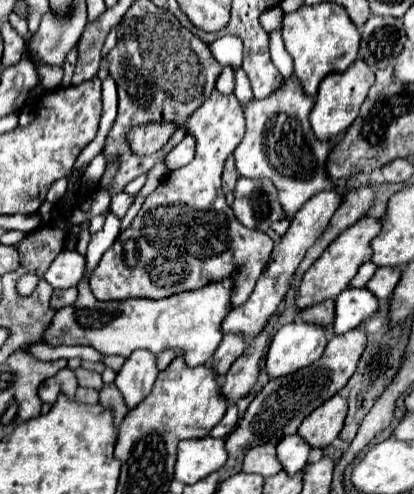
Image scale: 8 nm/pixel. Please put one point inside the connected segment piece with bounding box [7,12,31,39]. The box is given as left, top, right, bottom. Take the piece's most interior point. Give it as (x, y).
(21, 25)

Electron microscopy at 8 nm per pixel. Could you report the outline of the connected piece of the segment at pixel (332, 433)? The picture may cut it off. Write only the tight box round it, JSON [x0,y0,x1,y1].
[296,394,348,448]

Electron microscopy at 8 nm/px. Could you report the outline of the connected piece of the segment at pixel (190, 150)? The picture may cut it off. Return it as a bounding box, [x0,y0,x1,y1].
[166,132,196,170]

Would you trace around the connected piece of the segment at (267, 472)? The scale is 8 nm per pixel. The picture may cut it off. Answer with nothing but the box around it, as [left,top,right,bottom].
[242,444,282,478]

